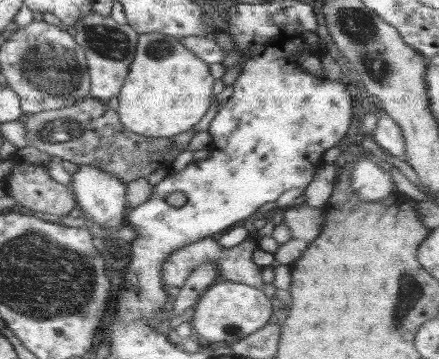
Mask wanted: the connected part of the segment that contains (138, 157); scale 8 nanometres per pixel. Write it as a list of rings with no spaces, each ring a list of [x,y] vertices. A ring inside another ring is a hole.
[[[91,96],[79,98],[69,107],[40,111],[23,115],[21,122],[27,128],[29,145],[75,165],[97,167],[105,173],[115,175],[121,183],[148,178],[159,167],[167,165],[167,155],[173,147],[173,138],[147,137],[127,129],[121,123],[117,111],[109,108],[105,101]]]

